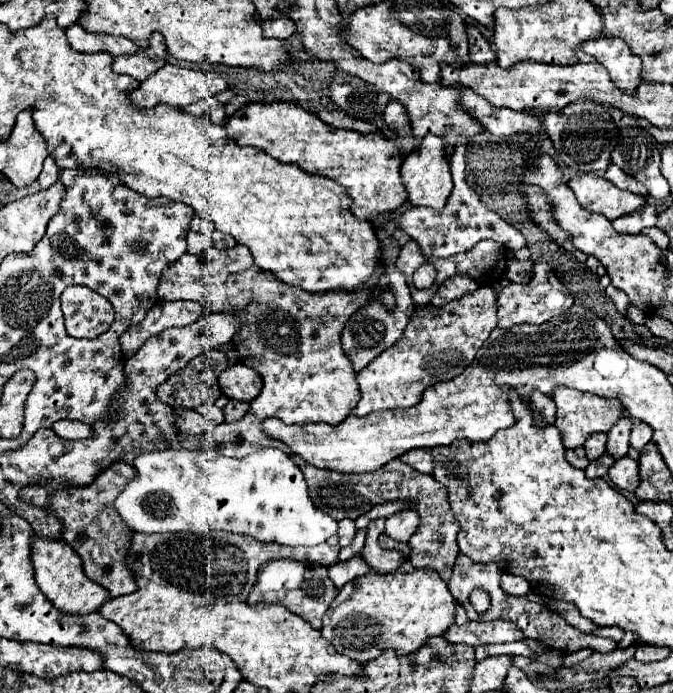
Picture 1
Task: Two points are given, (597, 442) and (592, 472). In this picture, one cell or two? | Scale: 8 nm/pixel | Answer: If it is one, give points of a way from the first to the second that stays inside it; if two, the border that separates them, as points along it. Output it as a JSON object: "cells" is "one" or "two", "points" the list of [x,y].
{"cells":"two","points":[[590,462],[600,459],[603,455],[605,455],[606,452]]}

